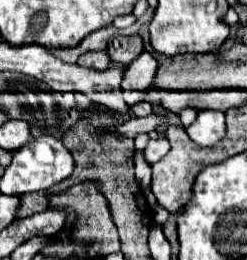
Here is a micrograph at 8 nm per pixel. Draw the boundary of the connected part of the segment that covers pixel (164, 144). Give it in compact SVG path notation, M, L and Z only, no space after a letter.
M160 136L160 138L148 142L148 146L144 150L144 158L148 164L154 164L154 162L162 160L168 152L170 152L170 142L166 136Z

